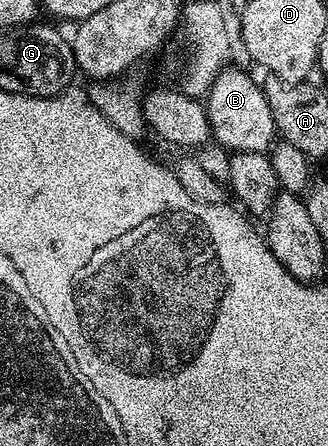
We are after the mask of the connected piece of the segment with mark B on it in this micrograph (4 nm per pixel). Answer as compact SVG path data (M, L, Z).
M224 67L216 75L211 92L205 98L211 135L214 144L223 146L231 153L267 153L276 144L277 130L262 84L258 80L255 82L247 72L243 67Z

